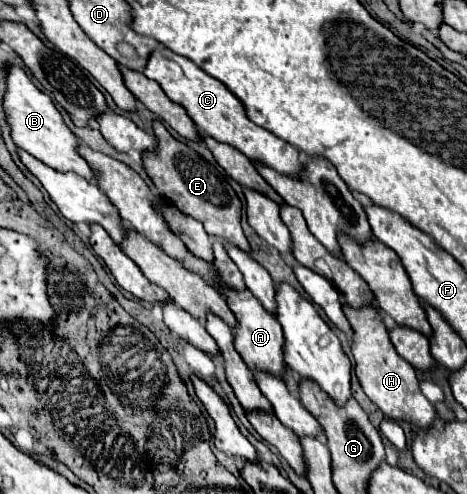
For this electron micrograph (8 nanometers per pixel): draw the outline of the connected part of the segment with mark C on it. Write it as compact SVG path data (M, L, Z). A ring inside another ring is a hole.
M166 47L154 49L144 69L144 75L148 79L158 81L164 93L174 103L180 103L188 111L192 121L200 127L200 131L204 131L212 139L232 145L234 149L244 153L250 161L272 167L282 175L292 177L304 171L304 163L300 161L300 151L296 147L284 143L280 137L272 135L270 131L264 131L262 127L256 127L256 123L252 123L248 115L244 115L244 107L240 107L240 99L236 99L236 95L232 95L232 91L228 91L228 87L224 87L218 79L212 79L208 73L198 69L190 59L176 55Z

